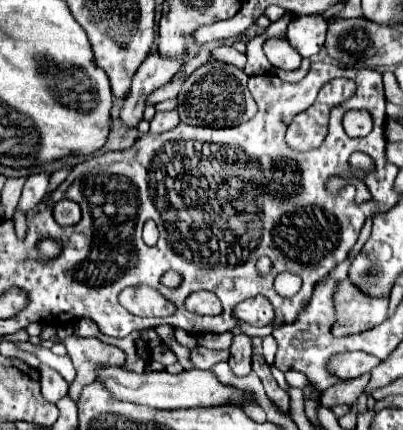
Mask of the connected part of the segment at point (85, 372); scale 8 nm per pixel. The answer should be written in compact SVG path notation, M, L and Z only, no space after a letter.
M70 336L62 339L50 339L40 343L42 347L52 347L54 343L64 343L66 351L72 359L73 365L76 369L76 377L70 385L68 395L78 401L76 397L80 397L80 391L84 385L92 383L92 379L96 379L98 369L100 367L108 367L108 365L122 365L126 355L112 345L106 345L98 339L82 339L82 337Z

